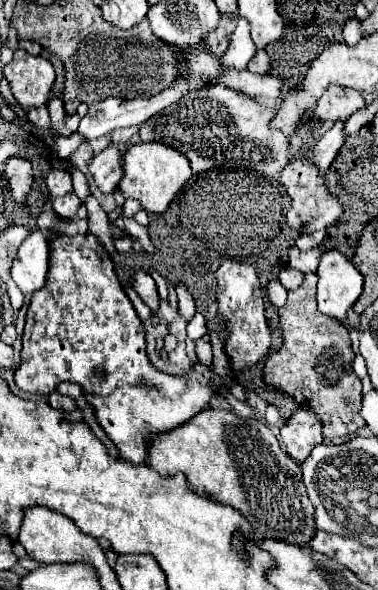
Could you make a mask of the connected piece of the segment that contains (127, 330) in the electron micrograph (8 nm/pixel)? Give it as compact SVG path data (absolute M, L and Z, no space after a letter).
M90 233L76 237L56 235L50 241L50 271L46 287L34 293L26 315L22 361L20 369L16 369L16 385L24 391L50 395L62 381L82 387L82 395L92 405L96 421L118 447L120 459L130 463L146 463L148 447L154 437L172 431L174 425L188 423L194 415L210 407L212 395L220 389L228 389L212 365L196 363L186 375L168 375L148 361L142 321L118 283L108 251Z

